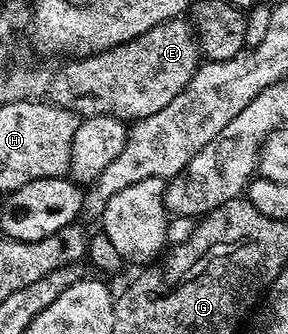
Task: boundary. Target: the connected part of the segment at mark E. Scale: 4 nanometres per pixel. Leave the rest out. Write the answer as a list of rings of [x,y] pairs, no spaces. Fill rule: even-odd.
[[[186,17],[165,20],[142,36],[108,51],[75,58],[75,63],[57,70],[49,98],[79,117],[114,115],[123,121],[139,121],[160,112],[197,73],[200,66],[198,36]],[[138,71],[138,79],[126,75]]]

